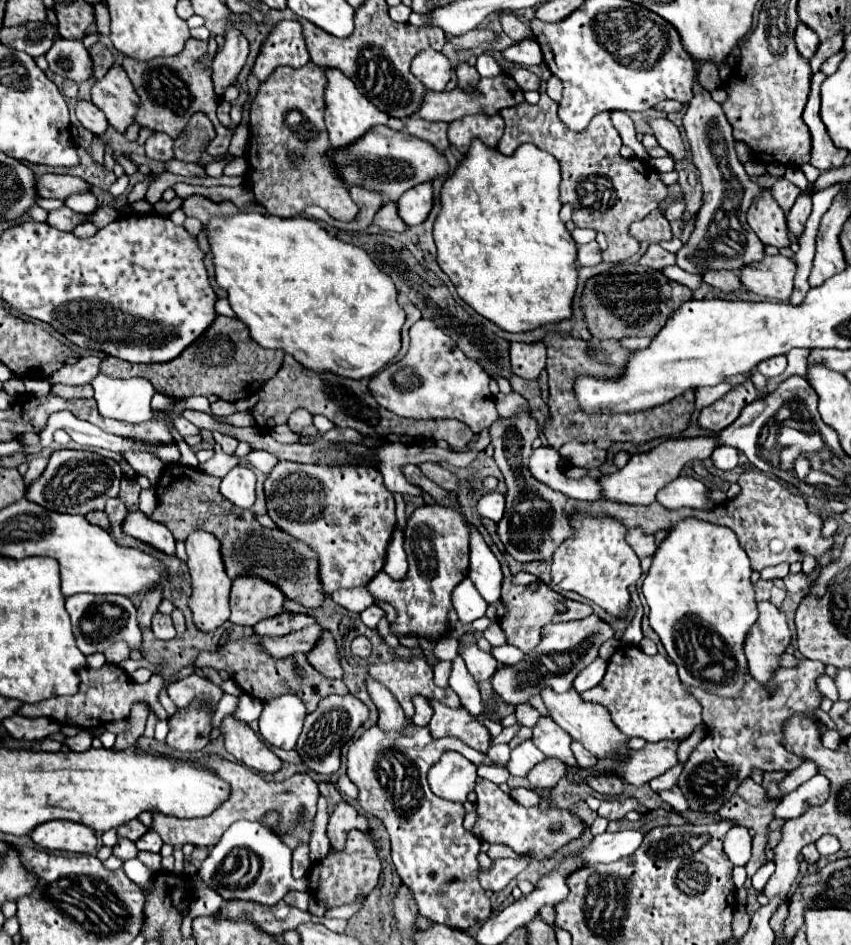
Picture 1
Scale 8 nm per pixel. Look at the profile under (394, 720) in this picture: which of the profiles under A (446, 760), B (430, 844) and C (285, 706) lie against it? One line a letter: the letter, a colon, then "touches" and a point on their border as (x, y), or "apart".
A: apart
B: touches (391, 728)
C: apart

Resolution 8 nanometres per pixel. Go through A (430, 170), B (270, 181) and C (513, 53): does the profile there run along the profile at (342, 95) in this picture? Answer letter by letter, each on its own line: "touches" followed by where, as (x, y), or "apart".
A: touches (369, 131)
B: touches (324, 110)
C: apart

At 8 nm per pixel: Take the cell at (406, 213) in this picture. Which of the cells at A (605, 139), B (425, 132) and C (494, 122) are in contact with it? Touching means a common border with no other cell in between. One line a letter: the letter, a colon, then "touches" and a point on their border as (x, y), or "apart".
A: apart
B: apart
C: apart

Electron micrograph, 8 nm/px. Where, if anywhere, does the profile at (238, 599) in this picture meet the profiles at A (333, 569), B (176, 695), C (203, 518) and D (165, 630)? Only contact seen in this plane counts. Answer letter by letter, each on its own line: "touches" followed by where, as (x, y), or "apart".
A: apart
B: apart
C: touches (264, 581)
D: apart

